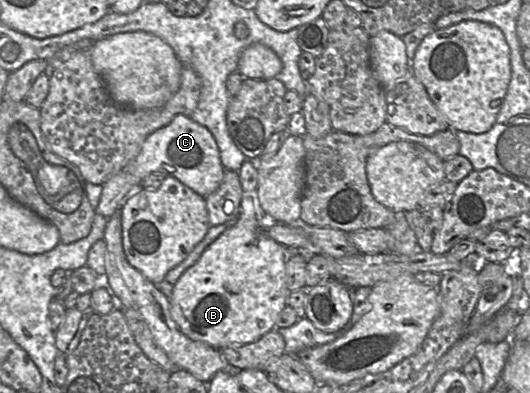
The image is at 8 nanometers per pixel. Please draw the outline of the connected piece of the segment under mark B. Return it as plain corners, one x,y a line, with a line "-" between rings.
243,192
240,213
236,223
232,227
225,230
223,234
221,234
212,244
210,244
201,255
200,259
193,266
189,267
175,283
172,294
169,298
170,312
173,320
177,324
179,330
190,339
204,342
219,350
230,346
255,342
263,335
276,328
276,321
284,307
288,304
290,291
286,285
287,260
288,248
277,243
275,240
264,234
257,219
253,199
251,198
249,192

